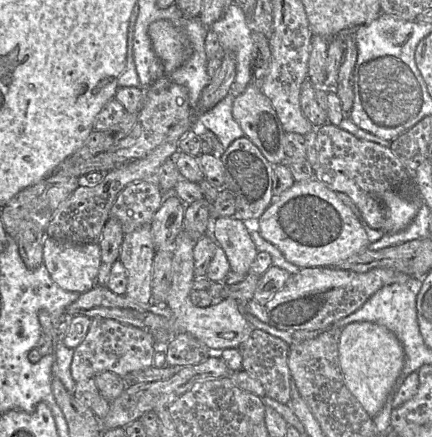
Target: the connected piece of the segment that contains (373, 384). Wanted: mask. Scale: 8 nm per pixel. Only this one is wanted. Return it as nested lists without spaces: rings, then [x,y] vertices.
[[[353,322],[342,328],[338,341],[338,362],[345,385],[368,415],[374,417],[397,388],[404,365],[404,350],[386,327],[372,322]]]

